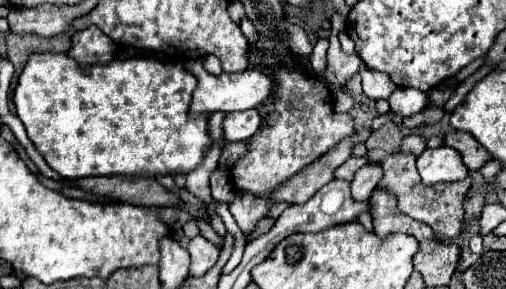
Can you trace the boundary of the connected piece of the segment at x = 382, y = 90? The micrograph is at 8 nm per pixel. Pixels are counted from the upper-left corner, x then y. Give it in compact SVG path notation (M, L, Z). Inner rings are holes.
M362 64L362 66L358 68L358 74L360 74L360 78L362 78L364 94L370 96L372 100L390 98L390 94L396 90L396 84L390 80L388 74L370 70L366 64Z

